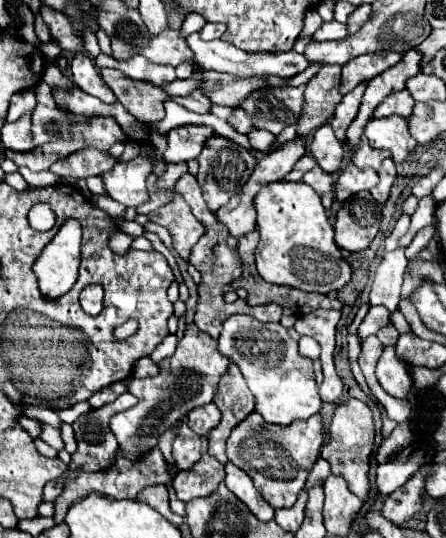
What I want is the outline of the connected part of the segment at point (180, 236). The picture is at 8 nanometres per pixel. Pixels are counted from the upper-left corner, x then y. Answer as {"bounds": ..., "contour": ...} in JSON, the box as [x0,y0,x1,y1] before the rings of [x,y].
{"bounds":[147,194,205,260],"contour":[[[175,194],[175,198],[169,204],[147,214],[147,218],[151,218],[151,222],[155,224],[165,226],[171,232],[173,248],[183,260],[189,260],[191,248],[205,234],[205,226],[197,222],[197,218],[191,214],[191,208],[179,194]]]}

